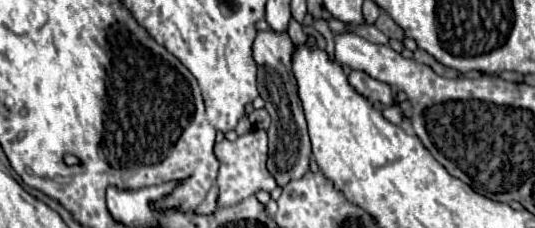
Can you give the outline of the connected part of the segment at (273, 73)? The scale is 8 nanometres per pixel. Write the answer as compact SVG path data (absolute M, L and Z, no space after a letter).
M269 29L269 31L257 33L255 37L253 57L259 67L257 87L259 87L259 95L265 101L265 109L271 115L271 127L267 129L269 133L267 169L275 177L279 187L285 187L293 179L301 179L309 171L309 157L311 157L311 141L307 133L307 123L305 123L303 107L297 95L297 81L291 71L293 53L295 53L295 45L287 33L271 33Z

